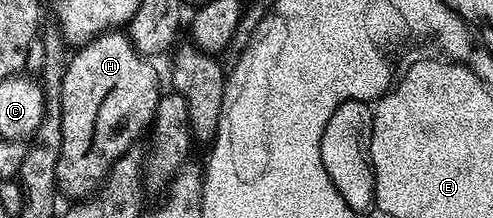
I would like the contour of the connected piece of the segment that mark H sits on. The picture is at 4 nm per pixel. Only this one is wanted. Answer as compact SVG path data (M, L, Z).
M119 28L97 35L74 51L61 91L61 148L60 160L56 165L58 189L75 198L71 200L88 197L106 178L111 165L140 141L139 133L154 123L161 89L158 72L147 62L150 61L139 53L130 37Z

